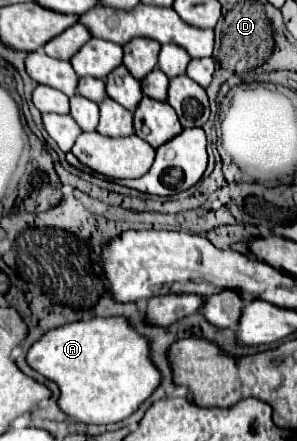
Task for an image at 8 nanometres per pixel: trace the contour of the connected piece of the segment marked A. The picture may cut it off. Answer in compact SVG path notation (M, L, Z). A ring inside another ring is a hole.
M93 317L51 329L27 353L27 363L61 389L59 407L87 425L119 423L161 385L161 371L151 361L151 341L139 335L127 317Z

